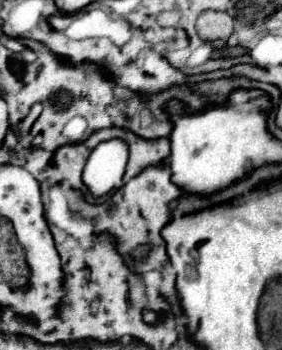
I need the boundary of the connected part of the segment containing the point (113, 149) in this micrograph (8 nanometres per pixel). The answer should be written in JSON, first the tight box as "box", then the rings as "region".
{"box":[83,139,127,197],"region":[[[109,139],[99,143],[87,159],[83,171],[83,183],[95,197],[119,189],[123,185],[125,165],[119,165],[119,153],[127,155],[127,145],[121,139]]]}

